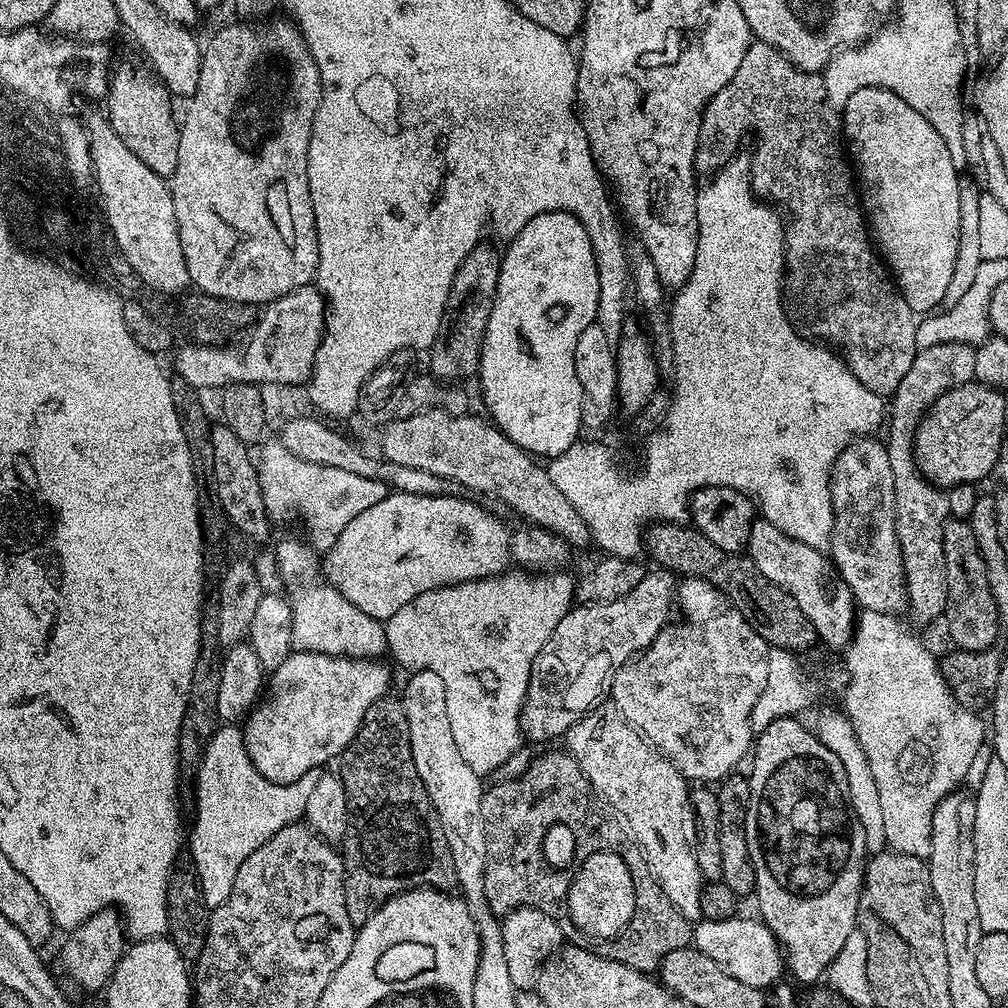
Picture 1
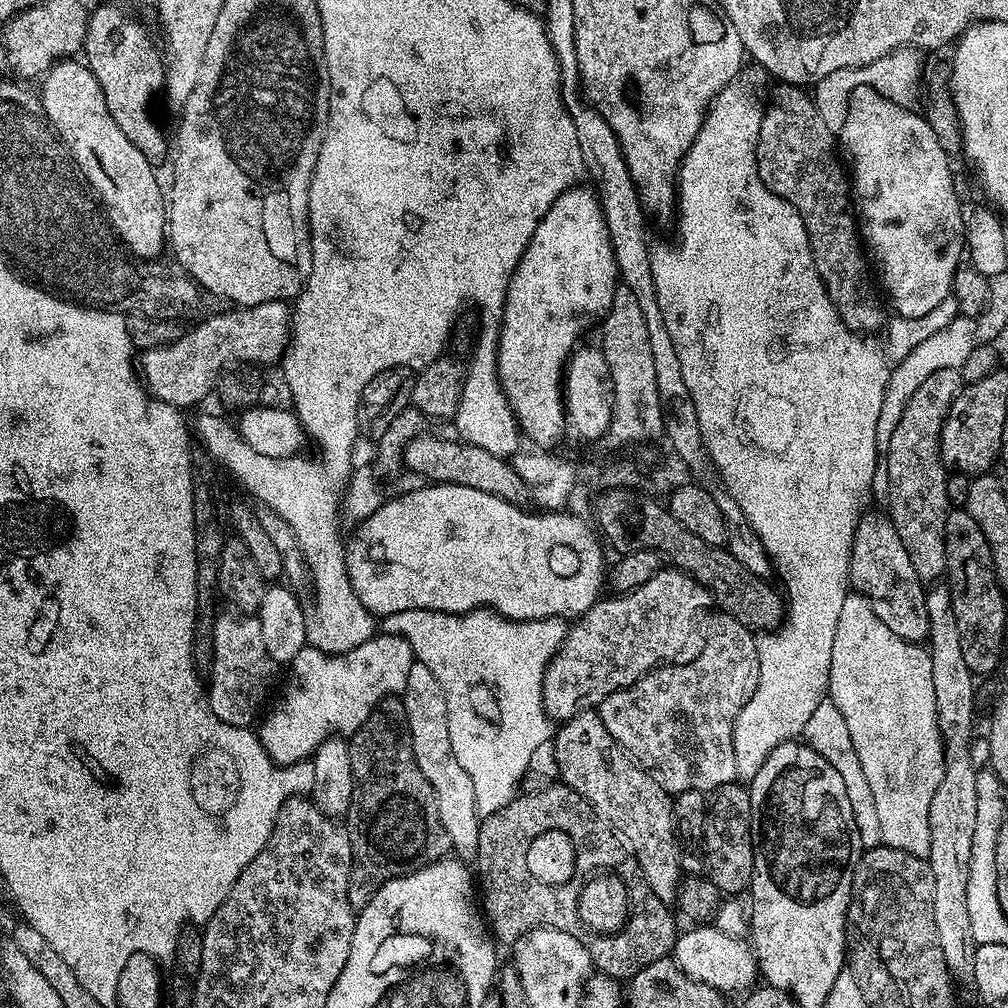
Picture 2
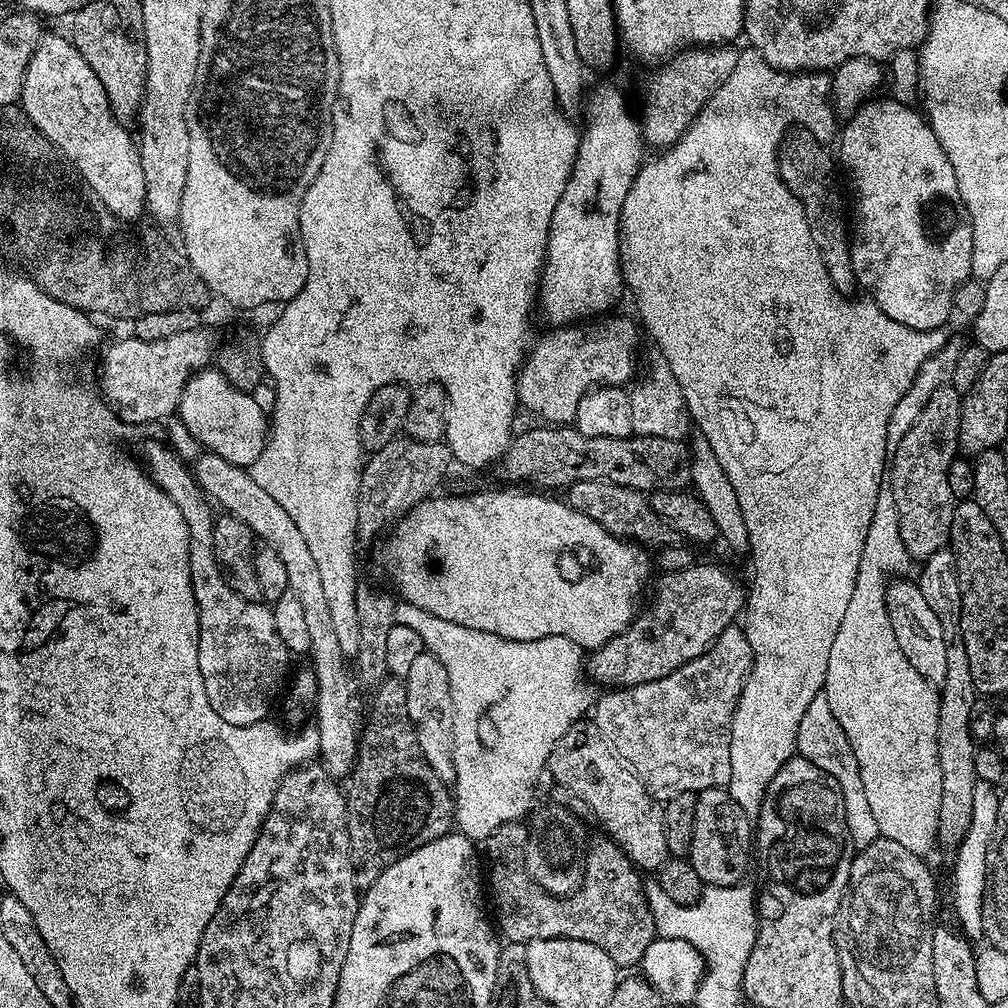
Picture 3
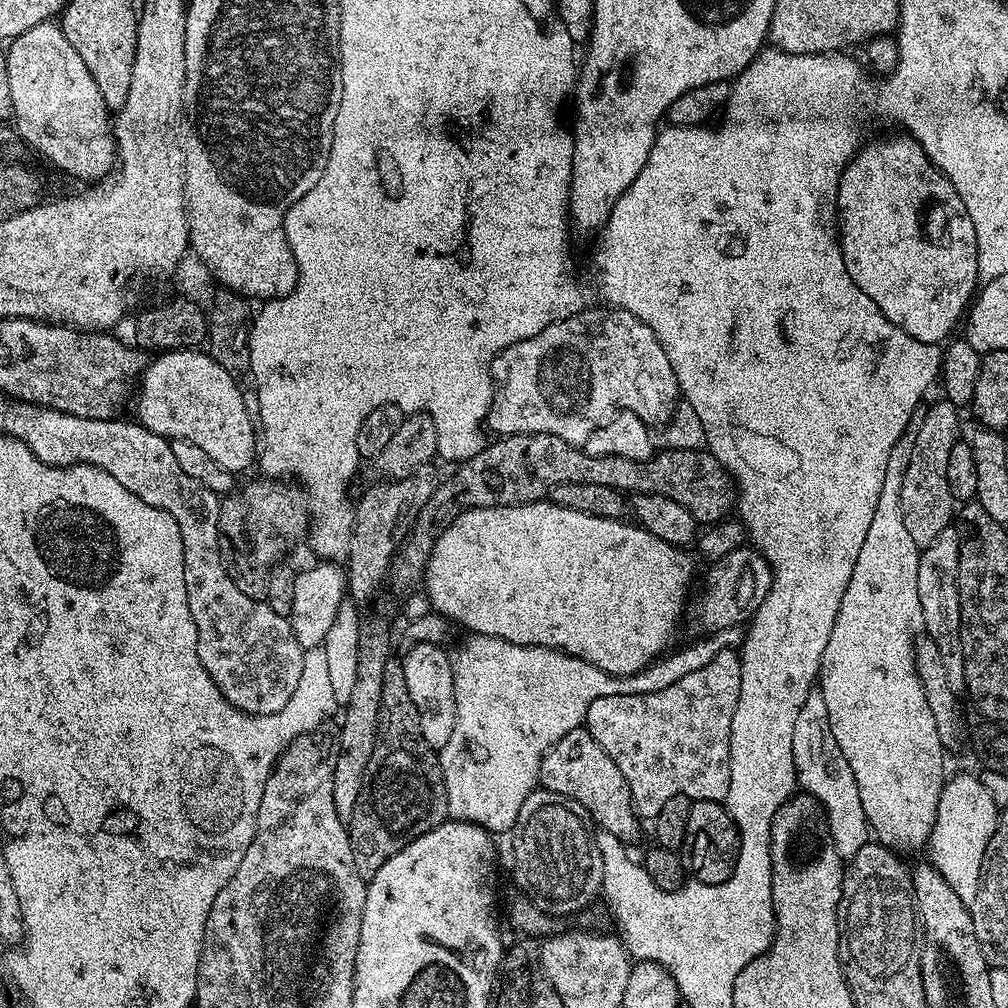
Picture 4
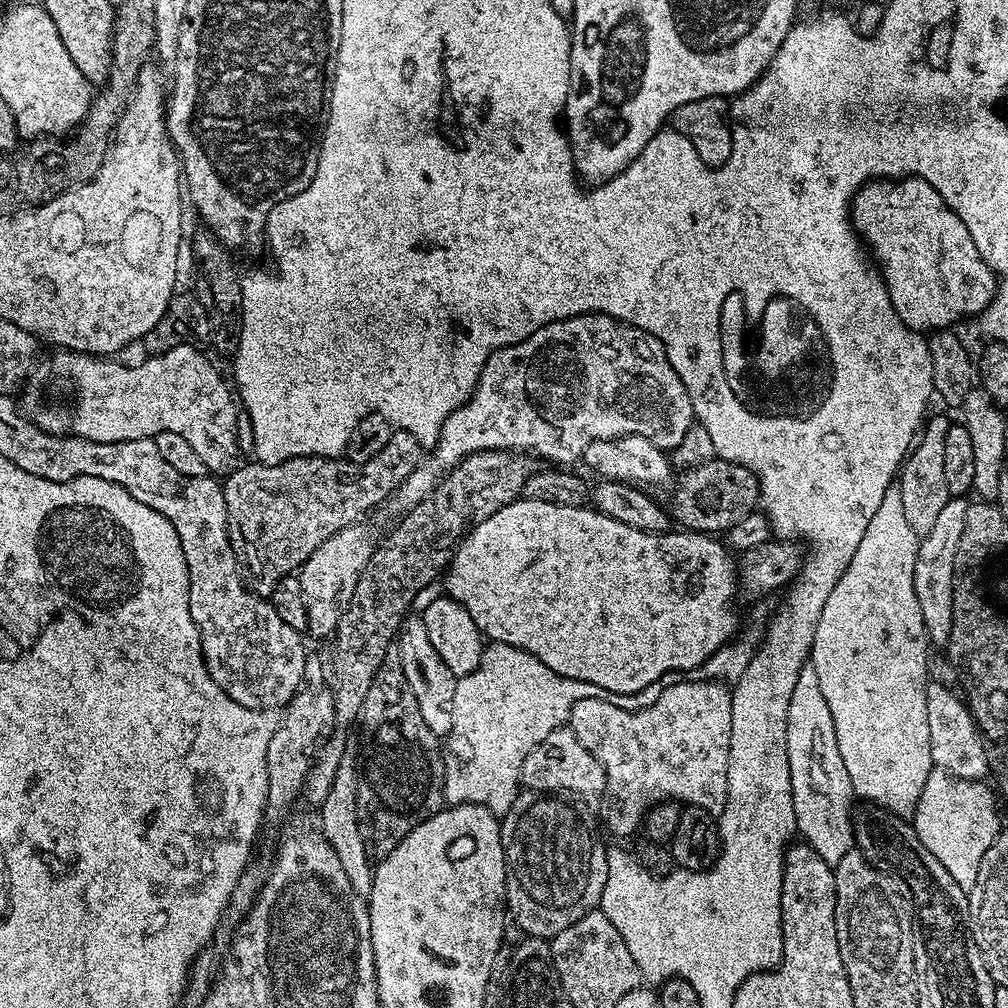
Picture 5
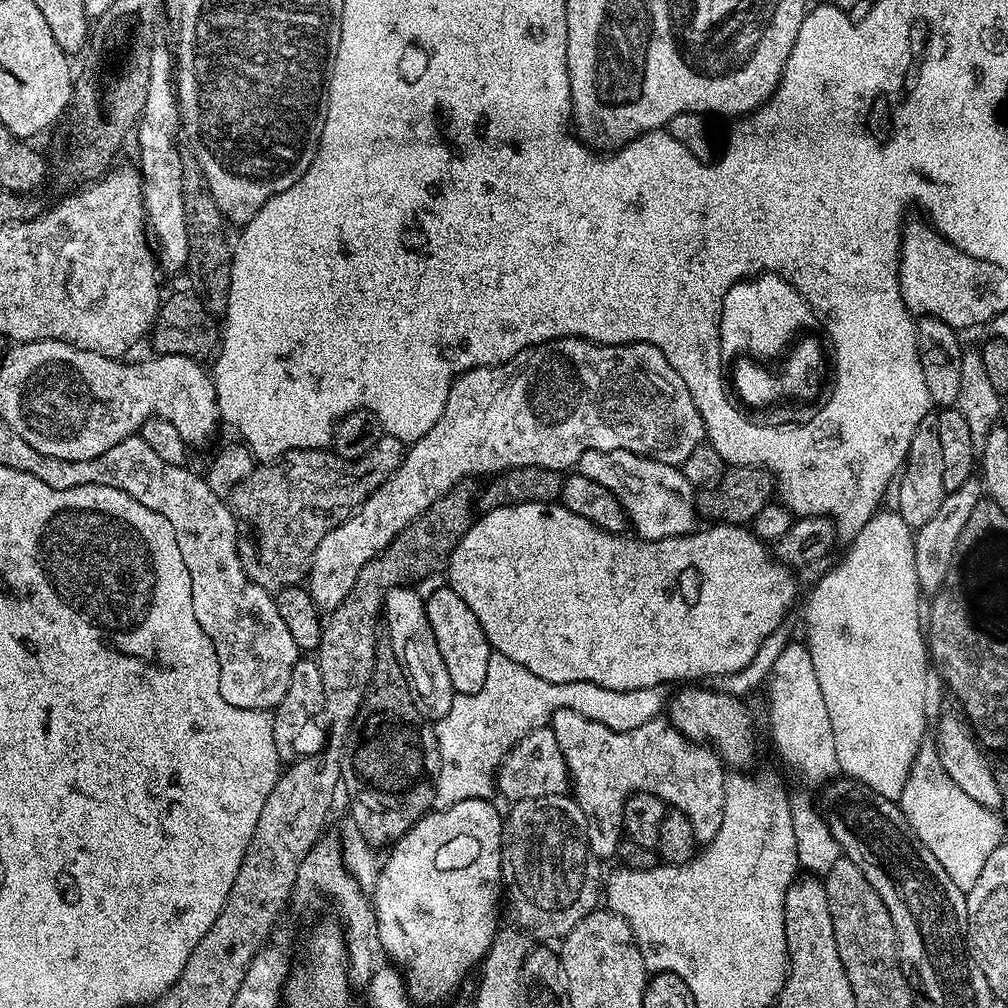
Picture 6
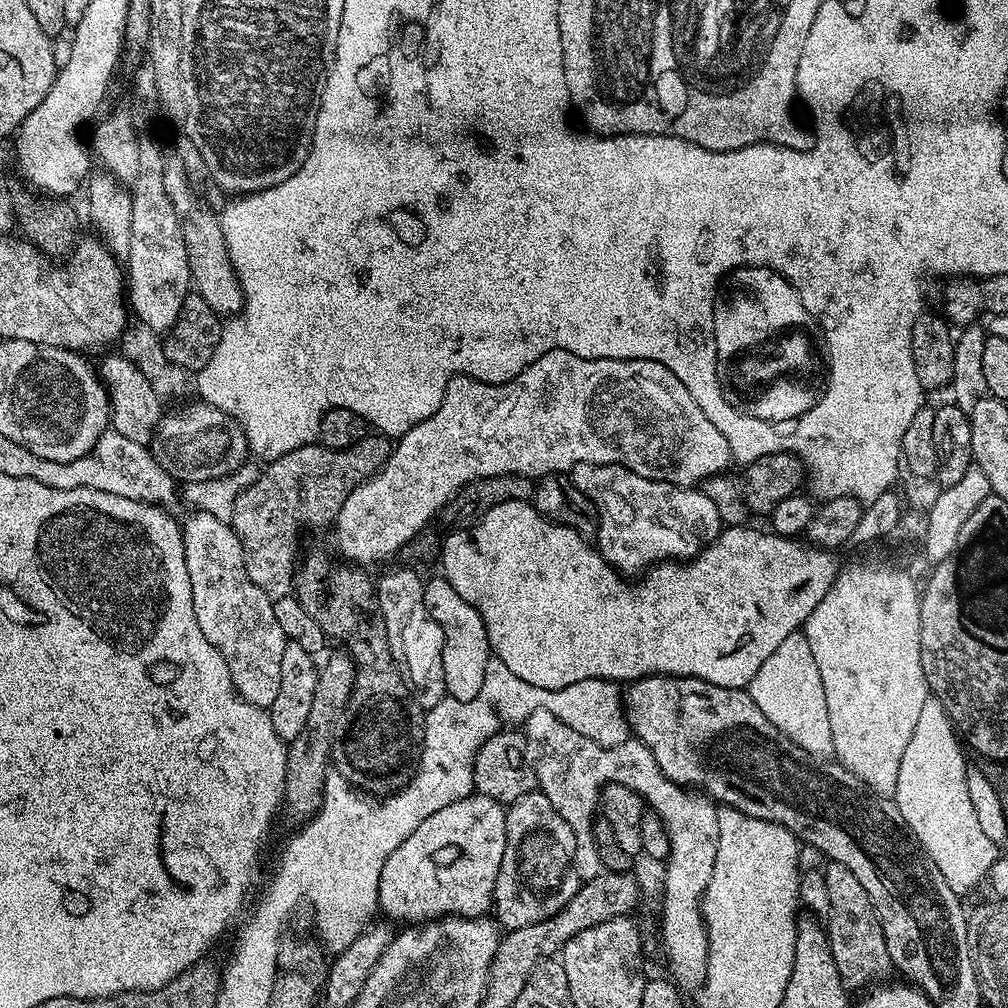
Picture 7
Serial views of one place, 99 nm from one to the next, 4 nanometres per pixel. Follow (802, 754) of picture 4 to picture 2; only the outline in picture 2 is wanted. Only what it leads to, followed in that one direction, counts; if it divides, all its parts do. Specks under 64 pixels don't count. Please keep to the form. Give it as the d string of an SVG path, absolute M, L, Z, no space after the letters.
M826 698L818 702L818 707L814 709L814 714L810 714L809 720L802 733L803 739L838 774L842 777L842 782L846 786L846 795L850 798L850 810L854 810L854 822L858 826L861 849L881 847L882 825L878 822L878 809L874 802L874 793L870 790L870 781L866 778L866 773L862 770L862 762L858 762L858 750L854 750L854 742L850 742L850 730L846 726L846 718L842 718L842 710L834 706L831 698Z

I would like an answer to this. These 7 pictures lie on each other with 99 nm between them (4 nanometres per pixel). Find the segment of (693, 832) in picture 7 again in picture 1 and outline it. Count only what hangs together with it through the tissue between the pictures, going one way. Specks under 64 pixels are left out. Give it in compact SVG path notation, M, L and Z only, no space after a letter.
M690 576L679 581L674 593L685 624L673 623L660 631L649 648L617 668L610 689L611 703L660 755L666 757L689 782L719 782L733 775L740 759L754 744L754 702L766 690L770 646L752 628L744 613L708 580Z

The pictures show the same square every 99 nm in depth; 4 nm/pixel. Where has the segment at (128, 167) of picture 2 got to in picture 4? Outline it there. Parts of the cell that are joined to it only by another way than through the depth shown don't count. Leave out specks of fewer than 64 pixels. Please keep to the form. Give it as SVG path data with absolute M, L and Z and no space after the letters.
M59 23L34 26L7 48L10 102L19 139L29 149L37 148L54 167L88 180L84 182L107 177L118 160L110 109L102 102L98 82L86 70L86 62L66 42Z

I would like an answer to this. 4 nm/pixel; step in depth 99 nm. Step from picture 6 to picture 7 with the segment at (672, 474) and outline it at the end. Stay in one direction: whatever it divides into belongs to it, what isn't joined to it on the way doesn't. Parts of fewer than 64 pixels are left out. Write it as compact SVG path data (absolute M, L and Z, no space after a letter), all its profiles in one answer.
M575 464L570 479L595 505L598 550L604 561L621 574L640 574L661 562L687 562L713 544L722 531L718 506L695 487L679 488L642 478L642 474L634 474L620 464Z

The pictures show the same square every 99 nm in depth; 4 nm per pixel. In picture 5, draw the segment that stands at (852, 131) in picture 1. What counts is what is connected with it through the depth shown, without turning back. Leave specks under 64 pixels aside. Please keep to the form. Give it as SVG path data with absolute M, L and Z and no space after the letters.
M917 176L869 180L856 191L850 205L850 219L875 267L882 273L890 302L894 304L895 316L902 318L913 333L931 334L937 330L948 330L956 326L952 324L958 323L963 316L979 317L994 298L998 276L992 273L988 265L991 263L978 254L962 218L946 206L942 194L938 194L930 182Z

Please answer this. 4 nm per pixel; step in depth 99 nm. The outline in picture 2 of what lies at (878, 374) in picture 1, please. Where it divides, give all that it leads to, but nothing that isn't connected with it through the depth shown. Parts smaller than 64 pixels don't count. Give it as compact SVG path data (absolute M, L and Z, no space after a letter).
M781 83L779 87L780 89L772 96L772 104L770 100L764 110L760 142L761 145L769 144L772 147L772 161L769 164L761 163L760 176L771 192L786 198L786 202L794 205L798 214L803 218L812 247L812 260L816 263L820 280L828 289L828 296L833 306L840 312L840 317L844 319L846 326L850 326L861 334L875 333L885 327L885 305L870 275L870 264L866 259L861 237L858 235L858 216L854 211L853 197L850 195L850 176L845 165L844 168L840 165L841 157L838 155L837 137L830 130L830 126L822 122L819 103L813 97L811 100L804 93L807 91L803 87L785 83Z

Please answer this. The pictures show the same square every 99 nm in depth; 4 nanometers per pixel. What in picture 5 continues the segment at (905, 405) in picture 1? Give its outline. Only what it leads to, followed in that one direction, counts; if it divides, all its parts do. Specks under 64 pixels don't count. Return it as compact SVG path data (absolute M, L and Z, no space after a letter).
M934 416L923 425L910 455L905 459L898 473L903 513L906 514L906 520L910 522L910 528L919 537L930 534L930 529L934 527L934 522L938 519L938 513L950 499L946 490L946 477L942 474L946 430L950 420L949 417Z

